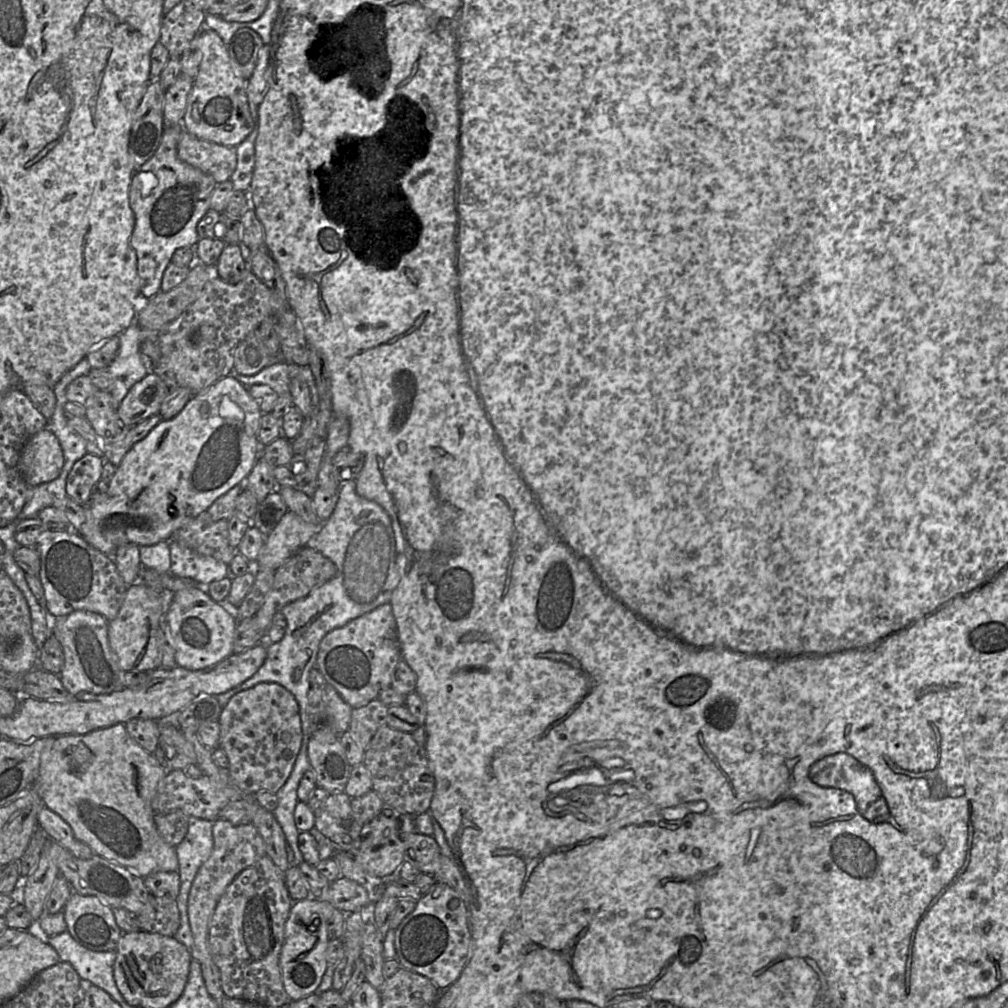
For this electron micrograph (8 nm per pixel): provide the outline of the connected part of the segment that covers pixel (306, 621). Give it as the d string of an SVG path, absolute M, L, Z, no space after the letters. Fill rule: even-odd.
M355 481L341 482L338 501L331 516L320 525L319 531L309 543L314 549L330 559L336 566L336 575L313 589L306 597L284 606L280 611L285 615L287 627L280 642L266 643L267 656L263 665L248 680L239 686L217 695L224 708L237 693L253 688L257 684L278 683L295 697L299 705L302 728L302 742L293 769L281 789L276 793L277 808L272 812L280 825L287 844L292 848L295 861L304 862L299 849L294 810L298 803L297 789L304 773L311 768L308 758L310 724L308 716L309 674L315 666L319 644L330 631L345 626L350 621L389 603L399 576L396 566L396 537L388 513L377 503L359 496Z

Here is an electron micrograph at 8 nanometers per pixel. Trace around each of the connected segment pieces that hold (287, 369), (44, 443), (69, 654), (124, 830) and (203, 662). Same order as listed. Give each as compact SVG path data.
M278 361L263 368L255 375L245 376L234 371L230 375L246 387L255 384L268 385L279 396L290 393L289 383L293 377L302 376L309 387L313 407L317 408L319 405L317 387L308 366L299 366L285 361Z
M48 429L31 436L23 446L18 470L32 487L54 480L61 472L64 457L57 437Z
M84 610L57 617L52 634L61 643L64 664L59 673L62 684L72 695L91 693L109 694L124 689L124 675L108 637L108 622L102 615Z
M118 723L110 727L96 729L84 735L61 735L54 738L55 740L52 747L45 750L41 755L38 777L31 785L31 788L37 792L43 804L51 811L60 815L70 825L75 837L78 840L87 844L95 854L105 858L106 860L129 868L142 878L145 878L155 872L178 872L179 862L176 849L165 842L159 834L154 822L156 813L152 809L151 803L157 793L160 782L167 771L158 763L153 753L147 752L130 737L124 723Z
M186 588L174 593L166 613L161 617L161 629L175 650L178 666L188 670L201 670L215 665L233 654L237 624L232 615L220 603L213 601L202 588Z

